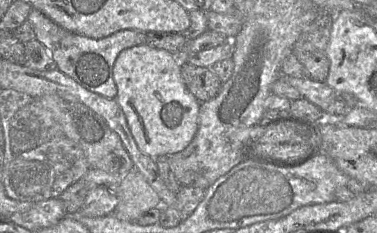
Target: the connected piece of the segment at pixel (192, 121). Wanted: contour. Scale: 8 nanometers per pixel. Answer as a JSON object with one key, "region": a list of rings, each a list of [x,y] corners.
{"region":[[[146,44],[125,49],[115,60],[113,79],[117,88],[116,101],[123,110],[129,129],[142,153],[156,159],[180,152],[190,144],[198,130],[201,102],[185,86],[177,56]]]}

